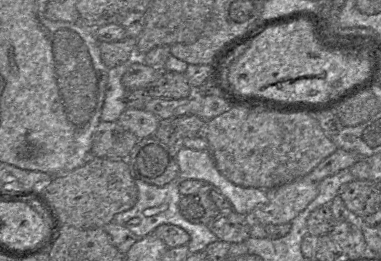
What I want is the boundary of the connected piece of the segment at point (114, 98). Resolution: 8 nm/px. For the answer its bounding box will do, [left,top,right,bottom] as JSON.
[101,64,126,122]

